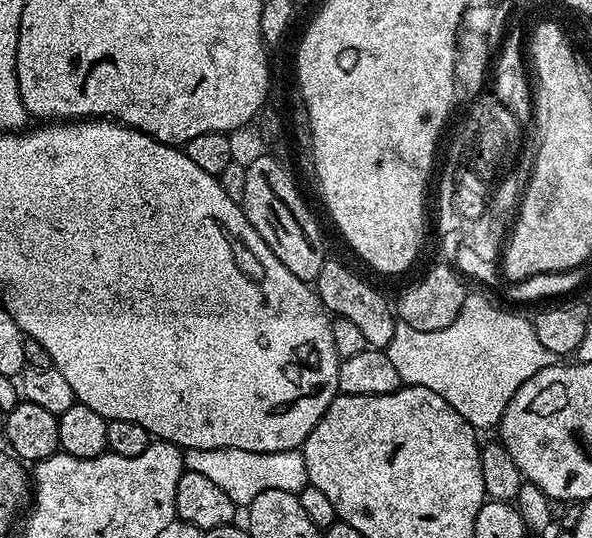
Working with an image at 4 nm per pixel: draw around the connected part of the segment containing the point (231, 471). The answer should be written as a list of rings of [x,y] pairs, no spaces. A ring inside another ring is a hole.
[[[188,449],[184,453],[184,465],[187,470],[196,475],[204,475],[210,482],[216,483],[228,499],[234,501],[235,506],[245,507],[250,504],[260,491],[288,491],[289,493],[299,494],[307,485],[308,467],[304,463],[301,452],[297,449],[292,451],[272,451],[271,453],[257,453],[256,451],[240,451],[239,449]]]

